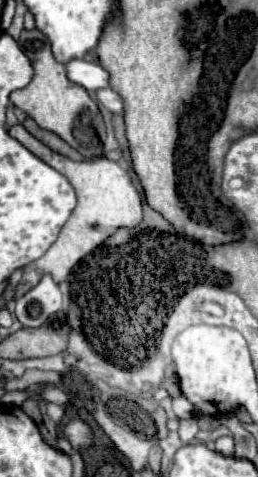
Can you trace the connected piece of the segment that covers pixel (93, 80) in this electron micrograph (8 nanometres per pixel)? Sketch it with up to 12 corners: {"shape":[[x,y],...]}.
{"shape":[[70,60],[66,76],[86,90],[108,88],[108,72],[92,60]]}

